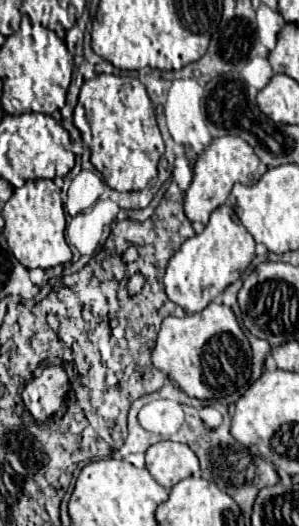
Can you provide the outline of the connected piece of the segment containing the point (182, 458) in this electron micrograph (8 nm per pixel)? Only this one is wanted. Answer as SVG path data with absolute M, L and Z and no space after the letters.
M159 441L147 449L145 459L147 471L165 489L171 489L179 481L201 471L197 455L183 443Z

